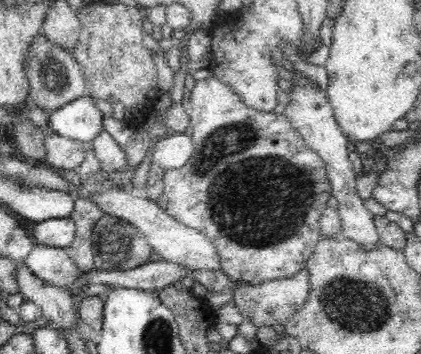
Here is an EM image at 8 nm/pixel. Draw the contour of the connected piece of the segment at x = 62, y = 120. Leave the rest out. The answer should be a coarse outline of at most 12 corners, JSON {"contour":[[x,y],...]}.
{"contour":[[89,93],[50,113],[49,132],[91,143],[103,119]]}

